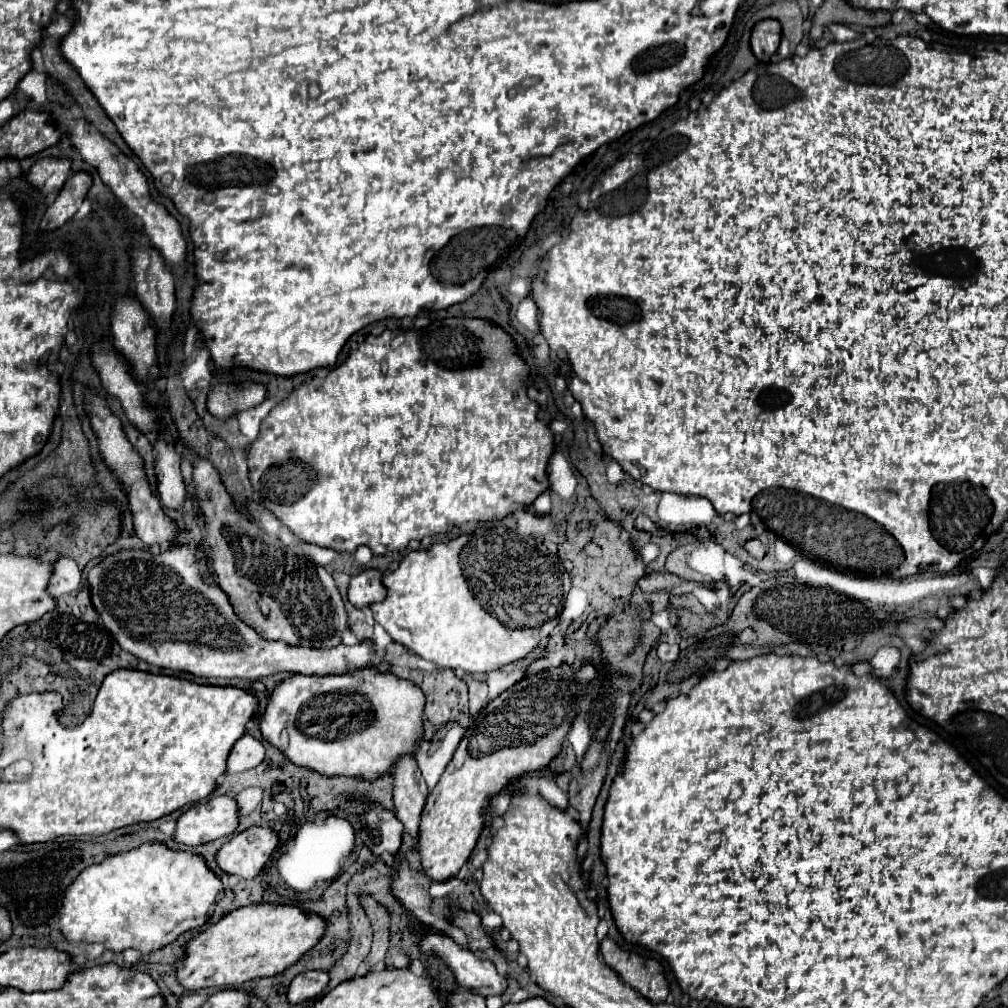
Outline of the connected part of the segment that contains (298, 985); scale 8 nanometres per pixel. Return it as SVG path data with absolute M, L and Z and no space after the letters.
M322 970L302 972L288 986L288 1002L300 1004L300 1002L312 1000L324 992L326 984L328 984L328 972L322 972Z

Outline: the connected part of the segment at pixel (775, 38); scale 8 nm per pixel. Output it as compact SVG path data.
M764 18L760 22L756 22L756 26L752 28L752 36L750 36L750 46L754 56L768 64L770 56L778 50L780 46L780 38L782 38L782 28L780 22L774 18Z

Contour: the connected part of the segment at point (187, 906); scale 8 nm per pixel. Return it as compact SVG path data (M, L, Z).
M148 842L82 870L66 888L58 930L66 942L98 942L112 952L132 948L150 954L182 932L204 926L222 896L222 882L210 872L202 856Z

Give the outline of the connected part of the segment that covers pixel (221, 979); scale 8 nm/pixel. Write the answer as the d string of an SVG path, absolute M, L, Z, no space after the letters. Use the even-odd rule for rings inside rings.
M248 904L194 936L186 944L186 954L180 968L176 968L176 976L188 992L240 986L254 978L274 976L296 964L322 938L324 930L326 922L320 916L308 916L296 906Z

